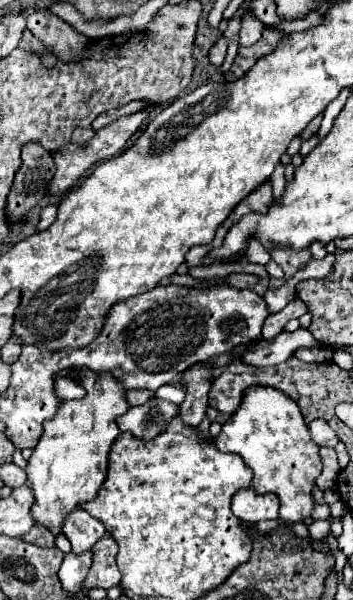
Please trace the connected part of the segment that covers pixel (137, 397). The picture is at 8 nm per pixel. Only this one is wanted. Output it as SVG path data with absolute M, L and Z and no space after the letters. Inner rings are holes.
M128 390L128 402L130 402L130 406L148 402L152 396L154 396L154 392L150 392L150 390Z

